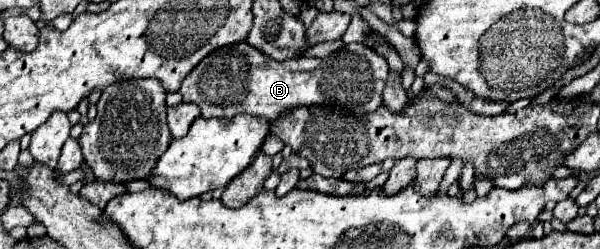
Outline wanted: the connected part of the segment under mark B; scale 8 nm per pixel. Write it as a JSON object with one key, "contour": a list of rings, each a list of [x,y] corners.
{"contour":[[[235,43],[217,49],[215,53],[209,53],[203,61],[199,61],[199,65],[185,77],[179,91],[183,93],[183,101],[191,101],[199,105],[203,117],[231,119],[237,113],[247,113],[247,115],[265,117],[269,123],[275,123],[283,113],[297,107],[311,107],[311,105],[339,105],[349,109],[351,113],[371,113],[379,105],[383,105],[381,93],[387,77],[389,77],[387,61],[361,43],[349,43],[325,59],[301,57],[301,59],[287,59],[287,61],[275,61],[247,43]]]}

